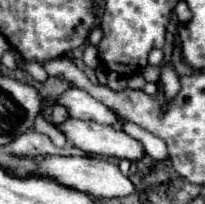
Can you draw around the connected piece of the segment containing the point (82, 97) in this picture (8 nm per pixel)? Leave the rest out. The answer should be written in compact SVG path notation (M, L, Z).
M72 87L66 93L62 93L60 97L56 97L56 101L62 103L68 109L70 117L76 117L76 119L82 119L82 121L104 123L104 125L110 125L114 129L124 131L122 117L114 109L108 109L108 105L104 105L102 101L96 101L84 89Z

